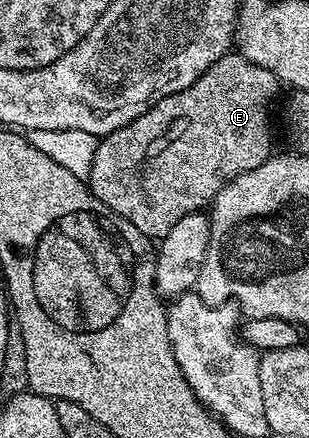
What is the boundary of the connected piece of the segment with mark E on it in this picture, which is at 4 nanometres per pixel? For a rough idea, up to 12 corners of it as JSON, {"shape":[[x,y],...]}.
{"shape":[[236,52],[97,142],[149,239],[271,157],[277,77]]}

